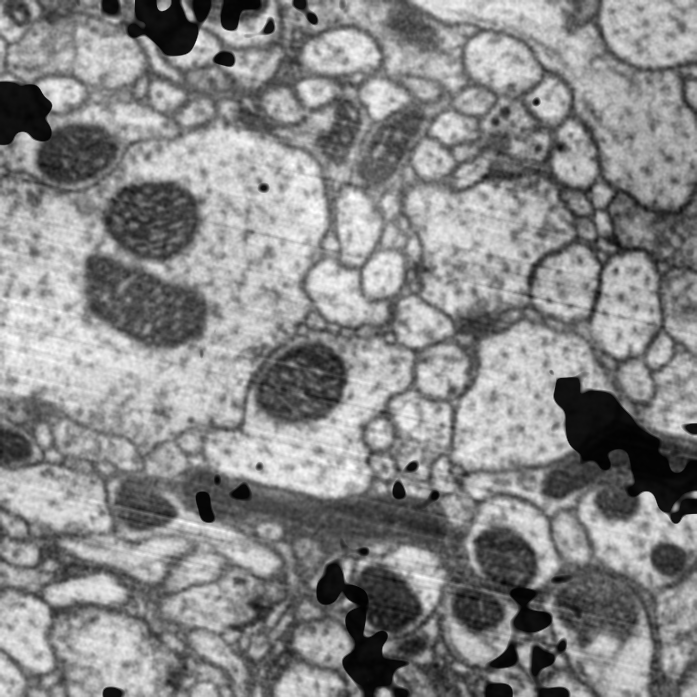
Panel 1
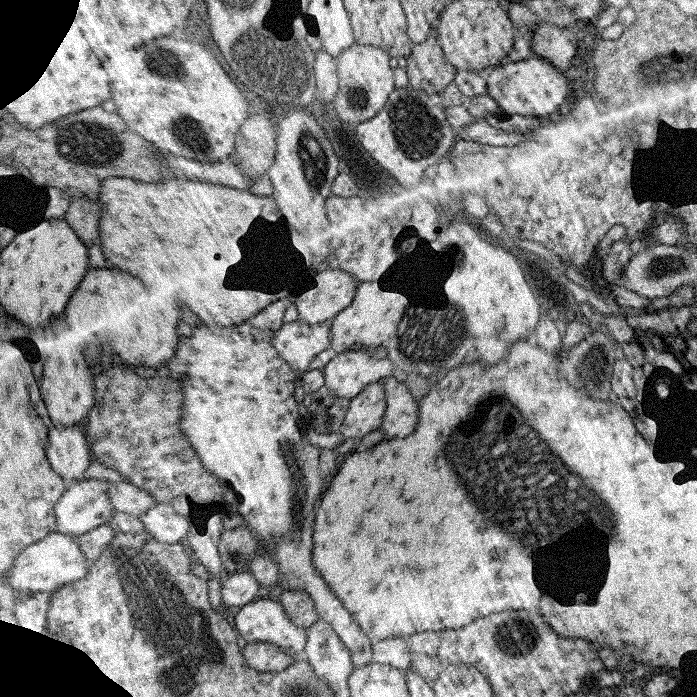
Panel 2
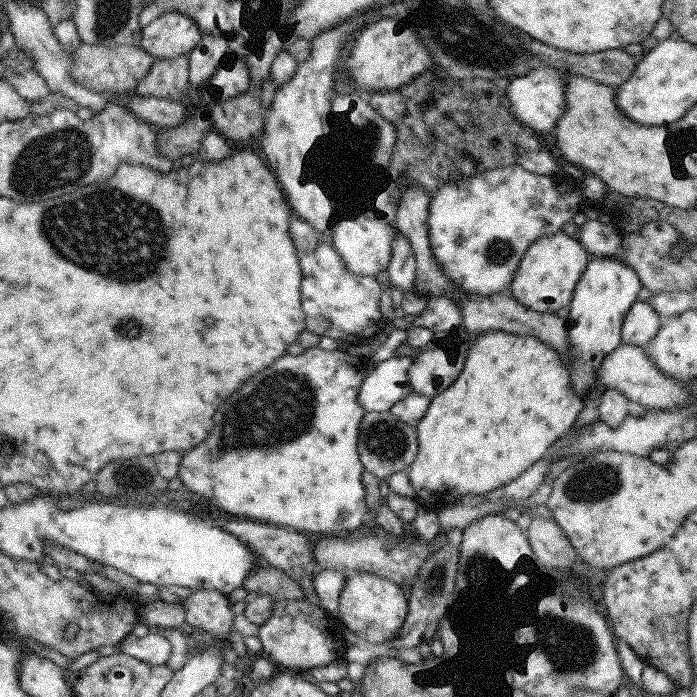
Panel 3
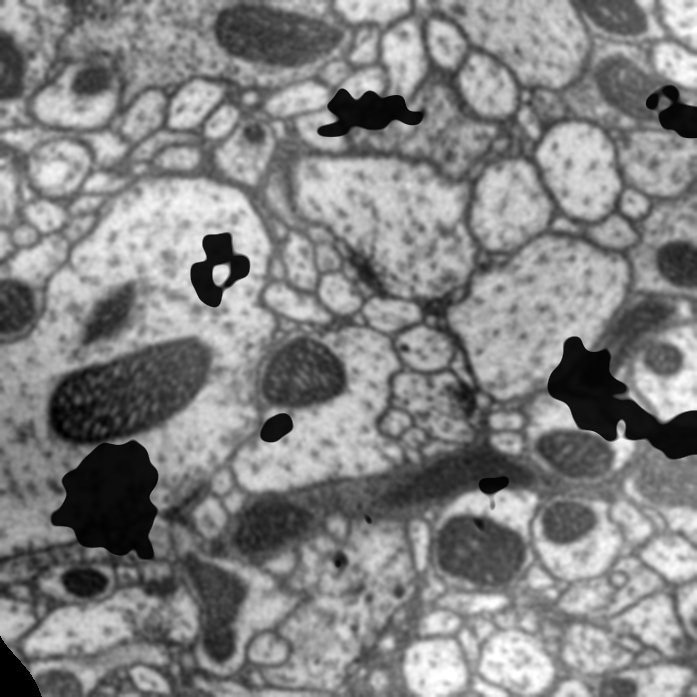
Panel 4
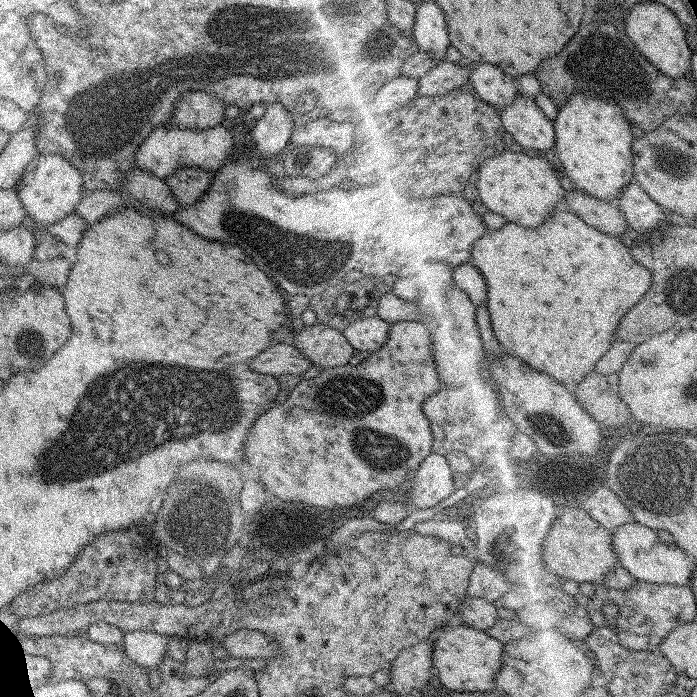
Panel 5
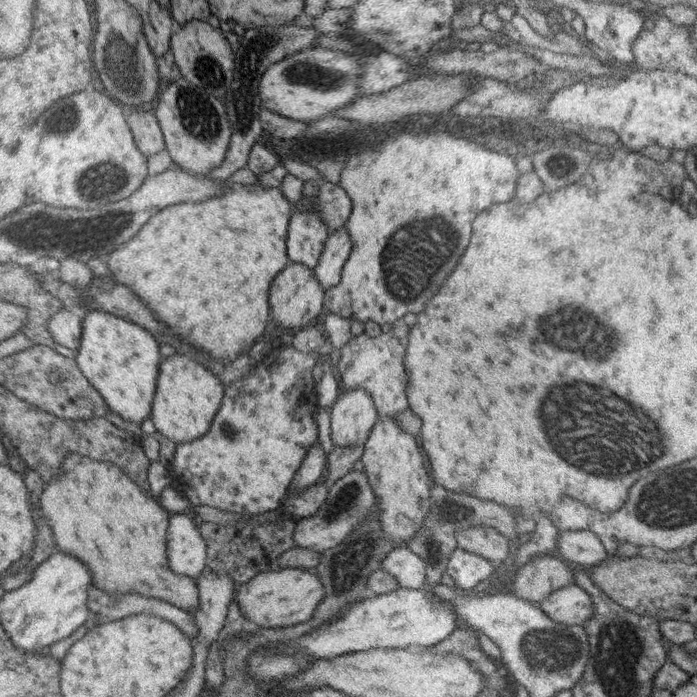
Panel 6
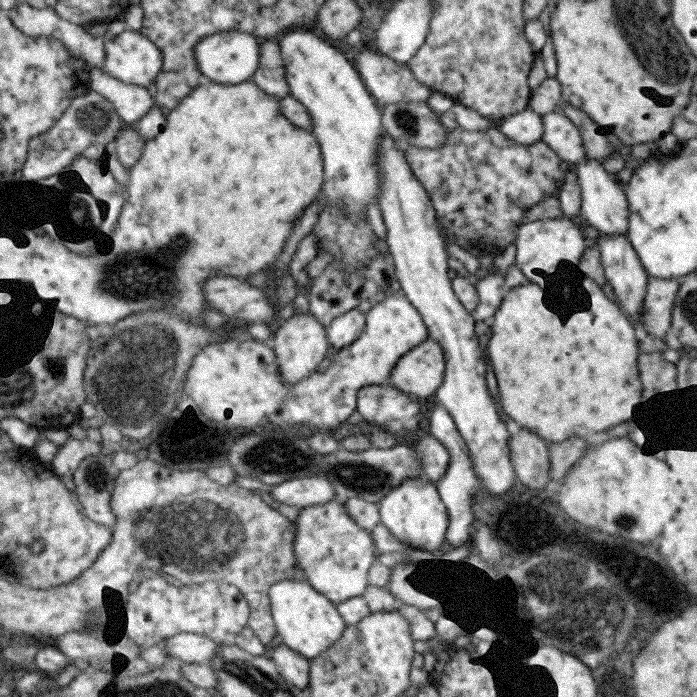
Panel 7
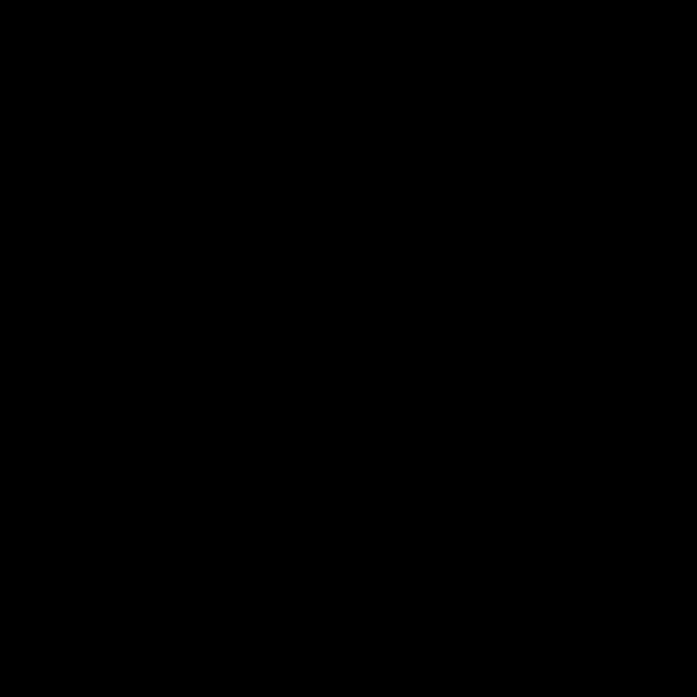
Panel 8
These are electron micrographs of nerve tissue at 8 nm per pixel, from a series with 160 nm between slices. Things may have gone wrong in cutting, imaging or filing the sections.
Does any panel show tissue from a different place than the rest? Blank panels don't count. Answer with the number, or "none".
none

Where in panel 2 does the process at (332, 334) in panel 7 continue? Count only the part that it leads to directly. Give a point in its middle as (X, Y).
(349, 373)

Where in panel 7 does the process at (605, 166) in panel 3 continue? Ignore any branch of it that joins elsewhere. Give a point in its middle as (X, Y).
(619, 59)

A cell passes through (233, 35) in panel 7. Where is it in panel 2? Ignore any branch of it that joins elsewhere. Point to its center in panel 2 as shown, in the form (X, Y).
(260, 618)

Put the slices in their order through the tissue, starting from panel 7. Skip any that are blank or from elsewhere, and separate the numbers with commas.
7, 5, 2, 4, 1, 6, 3

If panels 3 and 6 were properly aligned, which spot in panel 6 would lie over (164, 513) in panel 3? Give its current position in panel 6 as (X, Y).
(535, 127)

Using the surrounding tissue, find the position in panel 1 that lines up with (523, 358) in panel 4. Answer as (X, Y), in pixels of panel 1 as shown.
(505, 423)

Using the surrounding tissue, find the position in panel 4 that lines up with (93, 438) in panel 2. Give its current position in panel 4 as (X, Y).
(450, 90)

